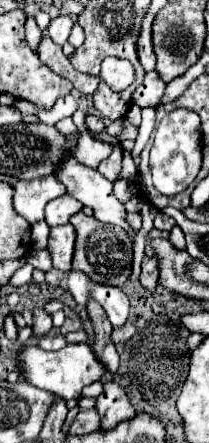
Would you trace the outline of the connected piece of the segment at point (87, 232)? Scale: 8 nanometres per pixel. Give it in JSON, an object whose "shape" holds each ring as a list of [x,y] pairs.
{"shape":[[[77,212],[69,222],[77,230],[73,270],[87,272],[95,282],[121,288],[129,280],[133,266],[133,242],[125,236],[125,230],[115,224],[101,224],[97,218],[85,216],[83,212]]]}

